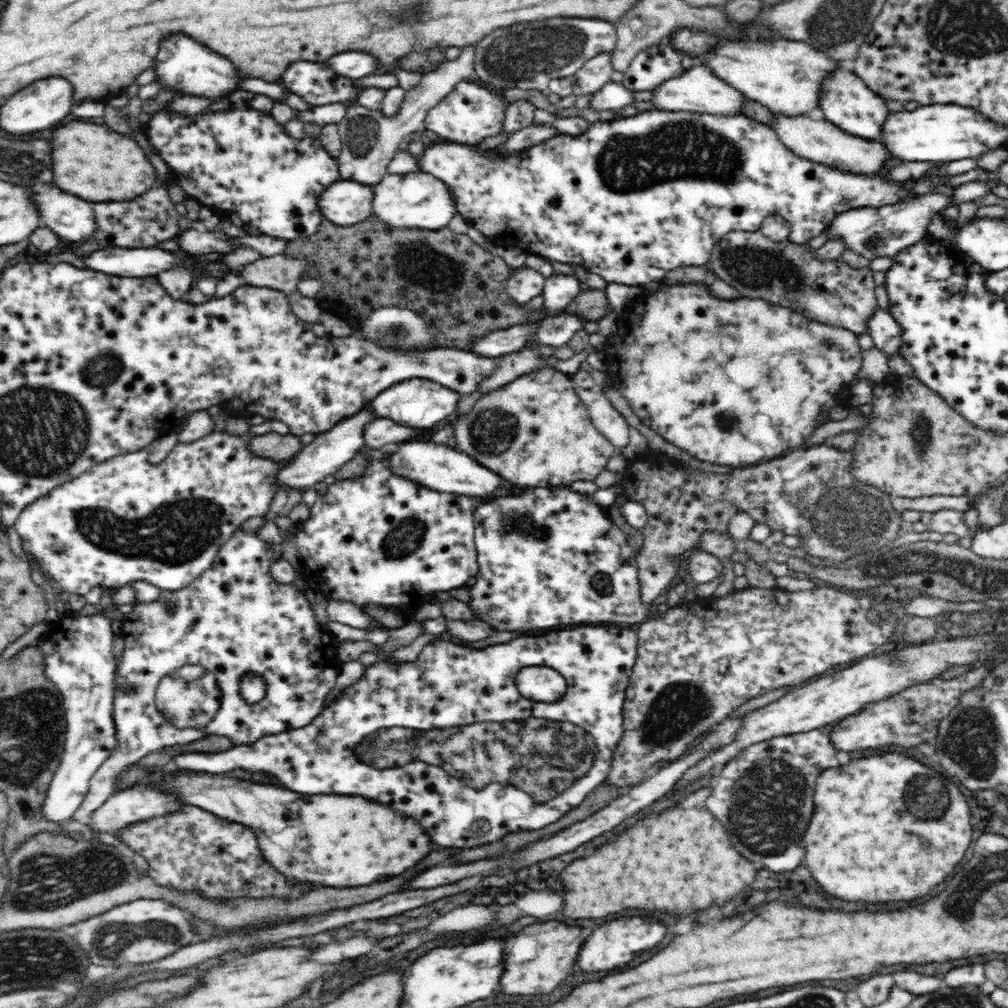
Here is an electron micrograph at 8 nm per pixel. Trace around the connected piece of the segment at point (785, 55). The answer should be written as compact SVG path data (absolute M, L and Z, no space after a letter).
M788 39L776 42L726 42L702 56L680 52L688 65L700 64L714 71L726 84L768 107L776 115L804 116L820 106L820 84L840 68L840 61L811 44Z

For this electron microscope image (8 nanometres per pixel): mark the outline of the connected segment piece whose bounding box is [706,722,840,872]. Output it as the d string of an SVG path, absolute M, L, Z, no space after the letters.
M835 723L827 724L822 729L774 737L752 744L722 768L716 786L710 789L712 794L706 800L706 806L724 824L726 832L730 834L732 846L750 862L762 862L762 866L772 872L794 870L796 866L800 866L804 858L804 848L800 846L800 840L812 818L812 796L816 778L822 770L840 766L840 762L836 760L838 751L831 739Z

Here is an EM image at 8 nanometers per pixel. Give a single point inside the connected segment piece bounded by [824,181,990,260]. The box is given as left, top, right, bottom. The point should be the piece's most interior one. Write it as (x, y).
(885, 230)

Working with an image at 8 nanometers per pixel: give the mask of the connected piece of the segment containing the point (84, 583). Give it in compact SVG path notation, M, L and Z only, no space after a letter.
M212 431L206 436L200 437L200 440L190 444L177 442L170 454L160 462L151 463L147 460L147 447L141 451L115 456L114 459L108 459L92 467L89 471L83 472L78 478L65 482L54 491L48 492L48 495L42 499L35 500L28 504L14 524L17 533L24 542L28 543L31 554L42 562L43 569L49 573L51 579L58 582L62 589L72 593L82 595L83 597L94 586L103 586L108 589L119 589L121 586L132 583L134 580L147 580L150 584L158 586L164 591L176 591L186 588L195 578L198 578L207 568L210 568L215 562L216 555L219 554L223 544L235 534L240 528L240 524L252 516L265 516L270 508L272 497L275 491L265 477L269 473L276 472L277 464L274 464L268 457L260 457L246 440L240 436L234 436L226 431Z

